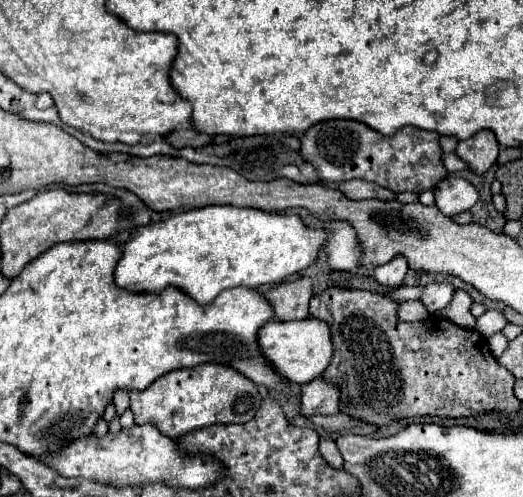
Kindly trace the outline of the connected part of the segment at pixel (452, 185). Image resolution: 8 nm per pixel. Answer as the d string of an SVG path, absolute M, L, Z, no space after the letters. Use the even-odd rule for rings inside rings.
M452 176L452 178L444 178L436 188L436 206L442 214L446 216L456 216L460 212L470 210L476 202L478 202L478 192L476 188L466 182L464 178Z

